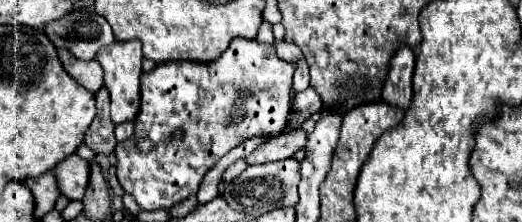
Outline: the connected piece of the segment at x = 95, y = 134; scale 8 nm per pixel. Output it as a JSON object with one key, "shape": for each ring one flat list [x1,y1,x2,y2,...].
{"shape":[[103,87,95,95,95,101,97,101,97,115,85,133,85,145,95,153,109,155,117,143,113,133,115,123,109,117,109,91]]}

